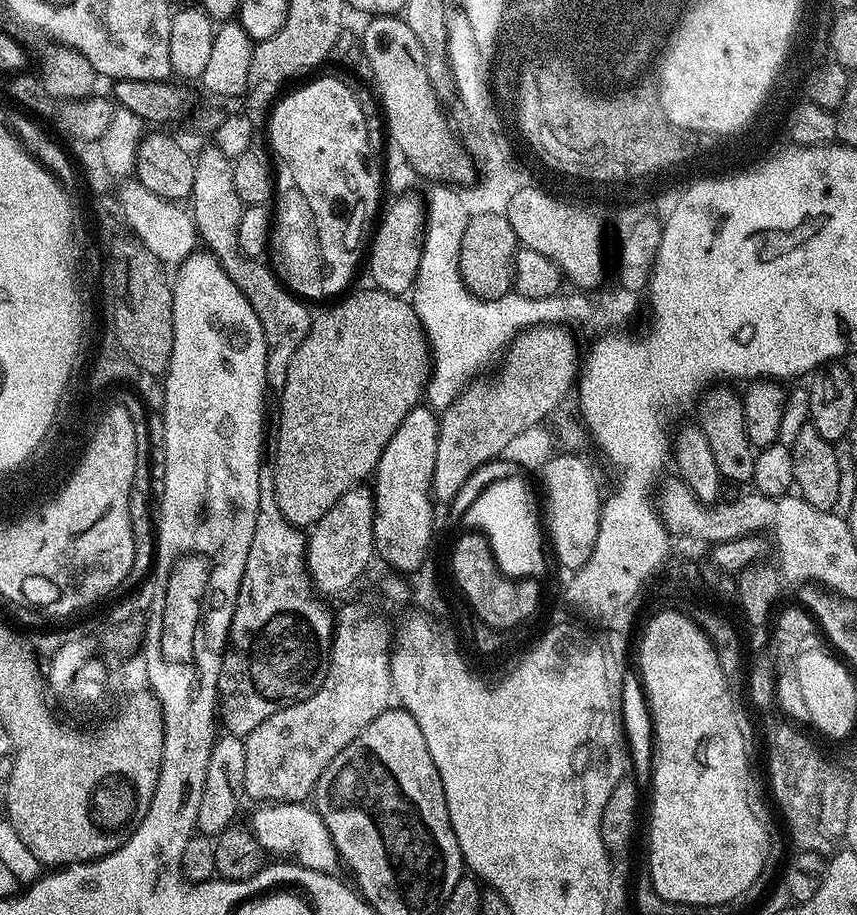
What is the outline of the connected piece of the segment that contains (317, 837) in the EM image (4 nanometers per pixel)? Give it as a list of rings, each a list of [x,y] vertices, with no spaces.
[[[307,803],[268,804],[257,808],[260,809],[252,816],[250,835],[265,853],[273,852],[276,855],[273,857],[284,862],[295,861],[299,867],[310,872],[328,874],[333,871],[331,868],[338,864],[336,848],[322,818]]]

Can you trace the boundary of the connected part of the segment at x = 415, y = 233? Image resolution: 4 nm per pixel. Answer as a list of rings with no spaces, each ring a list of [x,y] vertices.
[[[400,194],[396,201],[384,212],[380,220],[380,229],[372,240],[372,253],[368,256],[368,272],[372,275],[371,283],[383,292],[395,296],[411,293],[416,275],[422,262],[424,249],[424,210],[425,205],[413,194]]]

